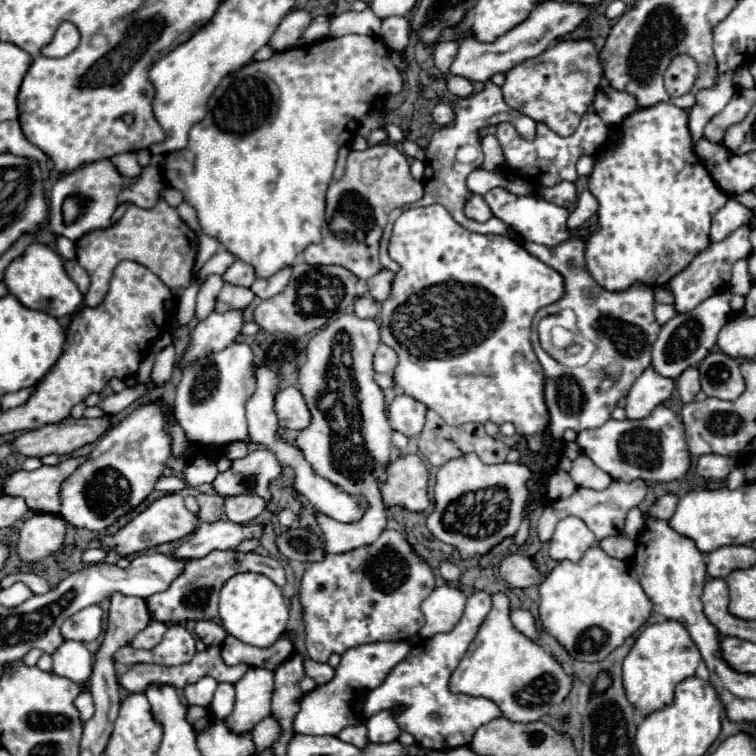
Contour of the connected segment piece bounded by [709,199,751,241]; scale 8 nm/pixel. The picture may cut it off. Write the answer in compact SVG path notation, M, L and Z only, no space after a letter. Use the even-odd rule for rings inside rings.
M729 199L715 215L711 221L711 241L721 241L727 235L731 235L737 227L745 225L751 221L751 211L741 207L741 203L737 203L735 199Z

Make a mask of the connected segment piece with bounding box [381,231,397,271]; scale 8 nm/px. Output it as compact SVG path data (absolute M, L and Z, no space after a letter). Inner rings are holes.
M385 231L383 233L383 239L381 239L381 265L385 267L385 269L389 269L389 271L397 271L397 265L389 259L389 255L387 255L387 239L389 239L389 233Z

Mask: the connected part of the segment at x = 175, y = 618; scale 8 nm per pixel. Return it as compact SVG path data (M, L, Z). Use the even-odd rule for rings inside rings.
M225 549L225 551L211 551L201 559L187 561L185 569L179 573L179 577L169 585L169 589L155 593L145 599L147 609L151 613L153 621L171 625L171 623L181 623L181 621L213 621L217 617L217 603L219 603L219 591L237 573L261 573L269 577L277 587L285 585L285 571L281 563L273 557L265 557L259 553L239 553L235 549Z

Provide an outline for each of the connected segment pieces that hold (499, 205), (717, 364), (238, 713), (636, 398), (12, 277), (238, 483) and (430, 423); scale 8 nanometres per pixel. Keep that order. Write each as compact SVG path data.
M501 187L497 189L491 189L489 193L483 195L487 205L491 207L493 215L499 217L501 221L505 221L515 233L519 233L525 241L531 241L531 243L539 243L539 245L545 245L545 247L557 247L559 243L567 241L567 239L573 239L573 237L581 237L581 239L587 239L595 227L589 225L589 227L579 227L575 233L567 227L567 217L569 217L569 209L565 207L559 207L555 203L549 203L545 199L541 199L539 195L527 195L527 197L519 197L519 195L513 195Z
M709 353L699 363L699 373L701 373L701 389L707 397L737 399L745 391L739 361L725 353Z
M249 669L237 683L235 683L235 707L229 717L223 719L231 733L245 733L251 731L257 723L271 715L271 698L273 694L273 673L269 669Z
M647 367L641 373L641 377L633 383L627 395L625 401L627 419L643 419L645 415L649 415L653 407L657 407L659 403L671 397L673 387L675 387L675 379L663 377L653 367Z
M33 241L25 249L25 253L7 267L3 281L9 287L9 293L15 295L25 307L45 311L57 319L65 315L73 315L83 301L81 291L77 289L77 285L69 279L69 275L63 269L63 259L53 249L37 241Z
M255 449L243 459L233 459L227 471L217 473L211 487L221 497L257 495L265 503L271 503L269 483L279 473L281 463L277 463L275 455L269 449Z
M431 409L427 411L427 421L425 421L425 427L423 427L423 431L417 439L417 447L419 447L419 453L435 467L441 467L449 459L455 459L455 457L461 457L461 455L467 455L467 453L477 453L479 459L487 465L503 463L507 453L509 453L509 447L503 441L489 437L481 423L465 423L465 425L459 425L459 427L451 427Z

